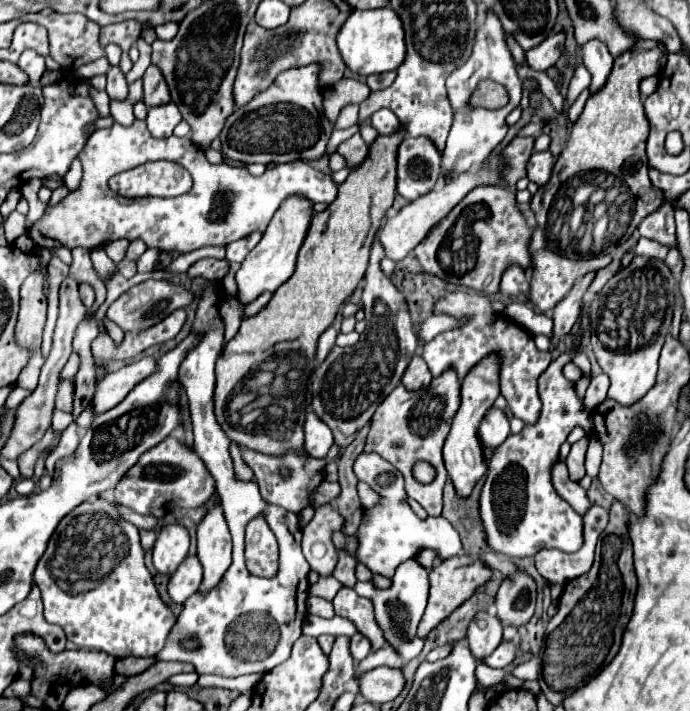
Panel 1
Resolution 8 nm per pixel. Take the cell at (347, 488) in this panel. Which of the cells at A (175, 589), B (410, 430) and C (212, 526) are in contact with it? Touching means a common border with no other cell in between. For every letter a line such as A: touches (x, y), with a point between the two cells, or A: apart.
A: apart
B: touches (366, 438)
C: apart

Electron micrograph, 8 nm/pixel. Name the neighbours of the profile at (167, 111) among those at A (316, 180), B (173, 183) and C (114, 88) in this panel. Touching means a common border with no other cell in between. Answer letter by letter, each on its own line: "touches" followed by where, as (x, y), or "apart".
A: touches (152, 135)
B: apart
C: apart

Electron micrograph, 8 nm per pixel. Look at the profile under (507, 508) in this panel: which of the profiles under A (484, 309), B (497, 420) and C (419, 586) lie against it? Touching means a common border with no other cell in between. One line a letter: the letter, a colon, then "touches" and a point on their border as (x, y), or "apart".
A: touches (539, 395)
B: touches (502, 442)
C: apart

